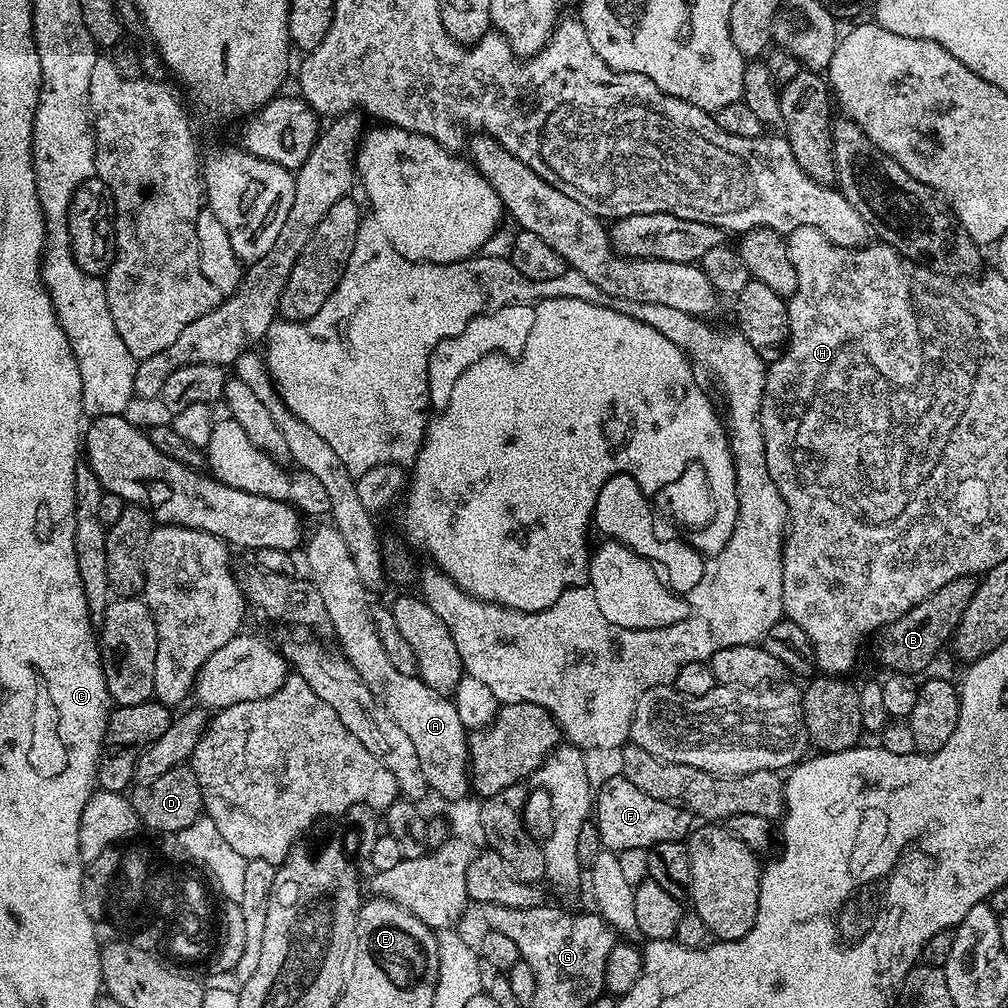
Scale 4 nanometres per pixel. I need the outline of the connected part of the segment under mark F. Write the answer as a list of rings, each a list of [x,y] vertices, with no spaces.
[[[615,775],[601,784],[599,781],[594,792],[594,823],[600,843],[607,851],[619,854],[622,850],[650,849],[658,842],[683,841],[691,833],[694,817],[688,809],[650,798],[650,794],[642,794],[624,775]]]

